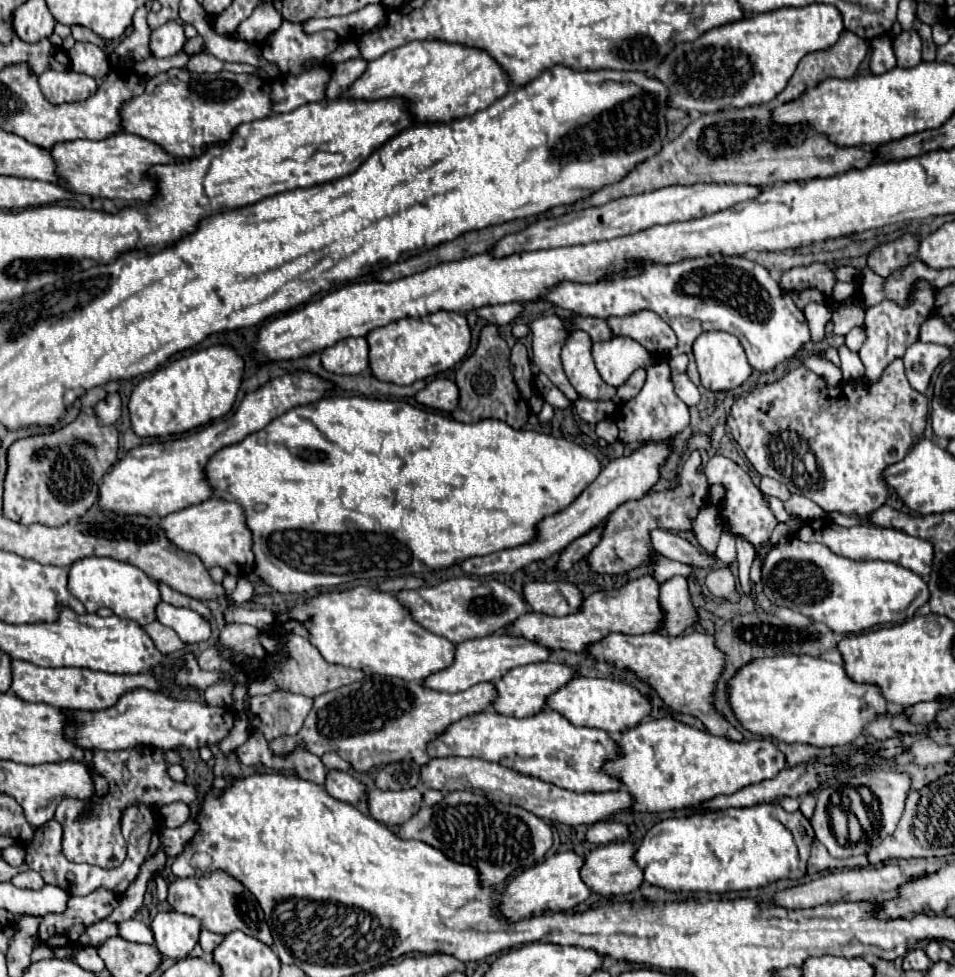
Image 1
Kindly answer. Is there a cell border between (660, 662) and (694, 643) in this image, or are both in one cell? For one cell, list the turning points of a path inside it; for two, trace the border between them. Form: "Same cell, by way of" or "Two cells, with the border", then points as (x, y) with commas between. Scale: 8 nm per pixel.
Same cell, by way of (662, 663), (672, 652)

